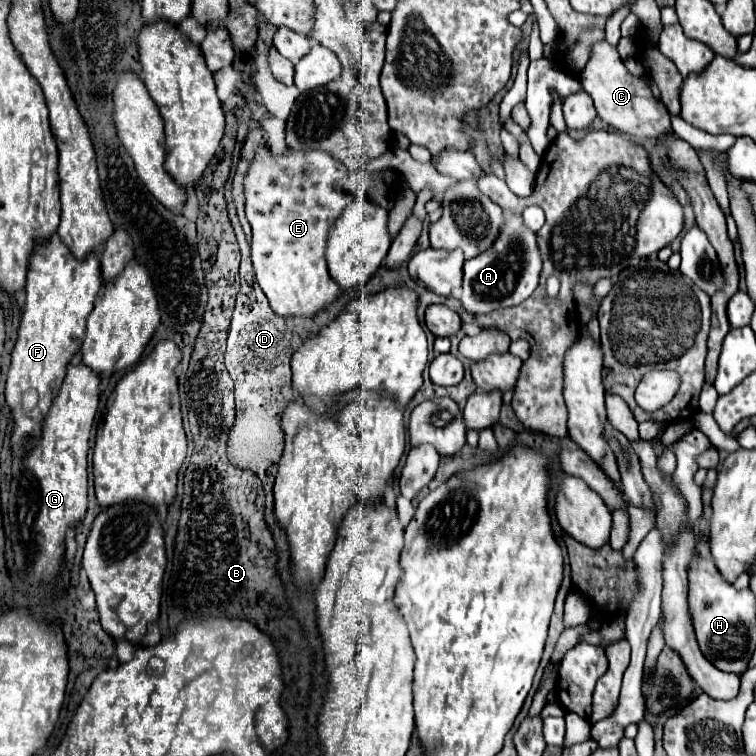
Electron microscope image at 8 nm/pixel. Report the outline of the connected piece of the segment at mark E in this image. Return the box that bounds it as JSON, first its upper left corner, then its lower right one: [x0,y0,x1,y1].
[244,145,354,317]

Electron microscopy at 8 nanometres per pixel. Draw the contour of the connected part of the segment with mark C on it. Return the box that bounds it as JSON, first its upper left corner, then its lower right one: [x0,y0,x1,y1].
[578,41,672,141]

